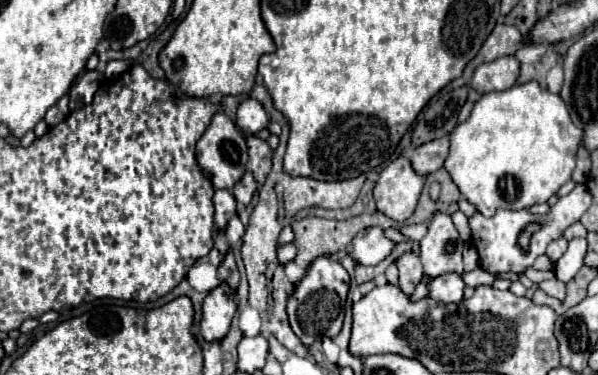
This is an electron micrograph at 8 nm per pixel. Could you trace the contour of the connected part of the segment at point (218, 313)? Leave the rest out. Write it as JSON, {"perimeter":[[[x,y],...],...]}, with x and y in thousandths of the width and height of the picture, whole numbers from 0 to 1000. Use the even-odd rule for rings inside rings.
{"perimeter":[[[366,757],[343,795],[339,848],[333,864],[333,896],[339,896],[339,907],[346,912],[370,907],[383,885],[390,837],[396,827],[396,811],[390,789],[383,789],[383,773],[386,768],[380,757]]]}

